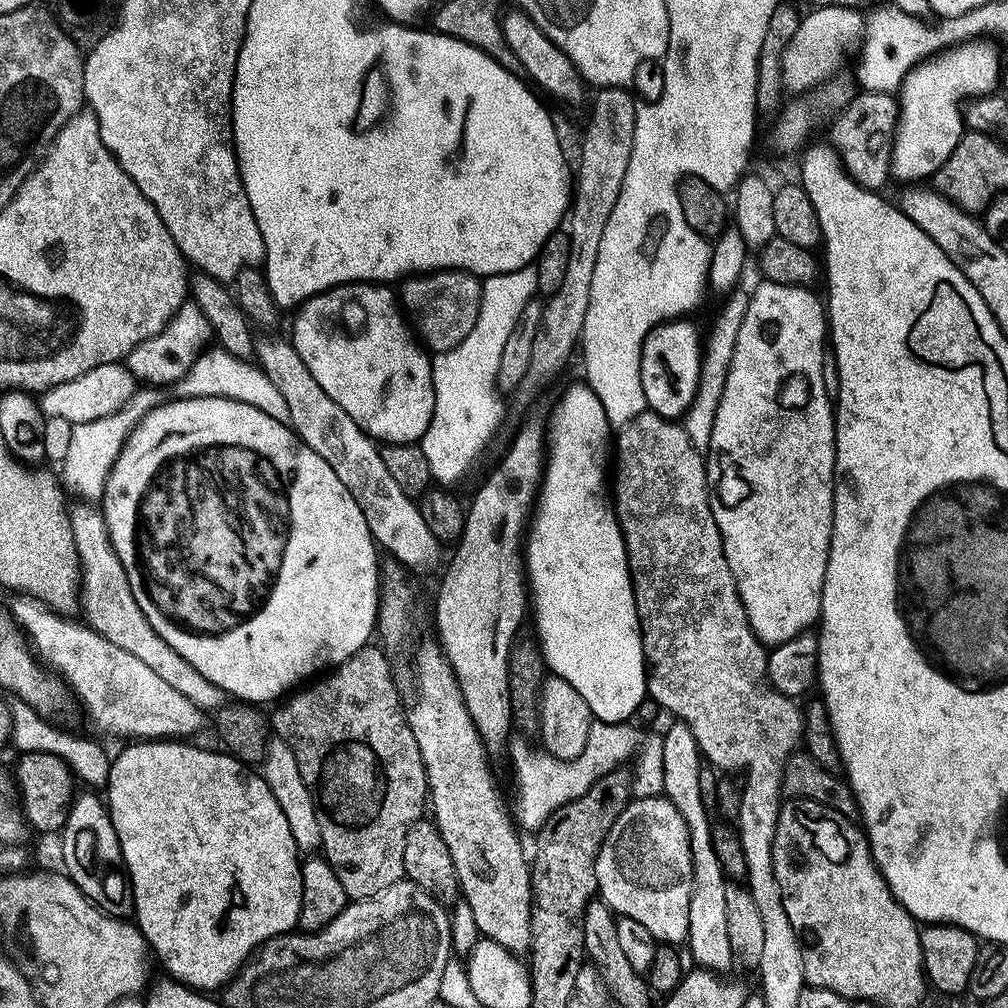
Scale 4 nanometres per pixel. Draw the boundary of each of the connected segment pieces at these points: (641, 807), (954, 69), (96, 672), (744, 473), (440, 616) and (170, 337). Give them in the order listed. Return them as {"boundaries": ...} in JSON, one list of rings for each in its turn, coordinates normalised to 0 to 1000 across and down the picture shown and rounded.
{"boundaries":[[[[658,788],[649,791],[628,793],[613,808],[609,819],[599,832],[599,838],[593,843],[587,860],[591,868],[591,885],[611,909],[629,911],[642,925],[648,934],[671,938],[683,928],[682,903],[685,899],[687,879],[686,837],[681,815],[677,808]]],[[[971,38],[951,43],[910,63],[899,73],[891,90],[894,96],[903,94],[905,87],[952,88],[945,93],[944,100],[940,103],[944,111],[936,111],[932,101],[925,95],[918,97],[917,107],[909,103],[905,111],[894,110],[893,121],[889,125],[888,144],[885,147],[884,167],[887,179],[891,178],[895,183],[907,183],[916,180],[913,179],[915,177],[922,178],[942,157],[958,130],[954,104],[969,95],[982,95],[989,90],[988,82],[992,79],[992,52],[983,42],[983,39]]],[[[20,589],[15,594],[12,603],[10,602],[10,610],[20,620],[35,650],[49,664],[59,668],[74,689],[75,687],[79,689],[88,712],[101,725],[112,726],[115,730],[131,730],[127,732],[190,732],[193,731],[190,730],[193,726],[201,724],[203,703],[192,700],[192,696],[188,696],[185,688],[177,688],[173,681],[161,677],[161,673],[157,673],[157,669],[153,669],[153,665],[149,665],[149,661],[145,661],[141,653],[133,653],[129,645],[121,645],[121,641],[113,641],[104,631],[98,631],[86,618],[74,619],[71,613],[53,607],[47,599],[32,591]]],[[[764,278],[754,280],[742,294],[740,312],[732,327],[732,339],[728,339],[728,355],[724,355],[724,367],[720,371],[720,383],[716,383],[716,395],[708,411],[706,430],[700,447],[702,465],[702,497],[712,518],[714,533],[718,539],[720,558],[730,574],[736,601],[742,610],[748,629],[759,641],[778,639],[789,631],[801,628],[802,623],[813,614],[813,598],[819,573],[819,558],[823,550],[825,515],[827,514],[827,486],[829,485],[829,414],[827,401],[817,382],[819,338],[822,336],[819,302],[808,292],[805,285],[772,283]]],[[[521,416],[516,426],[512,429],[512,434],[504,442],[500,453],[493,460],[492,465],[484,472],[484,477],[473,486],[468,492],[468,497],[463,497],[462,511],[460,514],[460,525],[456,531],[456,535],[451,537],[450,544],[452,549],[448,552],[448,557],[439,564],[440,572],[437,575],[437,584],[433,587],[433,627],[437,644],[440,646],[440,651],[446,657],[446,661],[450,665],[450,673],[458,687],[458,692],[462,698],[462,704],[466,708],[466,712],[470,716],[470,720],[476,726],[477,731],[485,739],[492,738],[496,734],[496,729],[503,724],[504,718],[509,717],[510,707],[508,704],[508,695],[504,693],[504,650],[508,644],[508,636],[513,634],[514,628],[517,626],[516,618],[520,615],[520,603],[525,602],[526,587],[522,582],[522,557],[518,545],[522,540],[522,517],[525,515],[526,509],[529,507],[533,491],[536,486],[536,477],[540,470],[540,457],[542,455],[542,421],[539,416],[526,417]]],[[[185,300],[161,328],[153,331],[153,335],[141,339],[125,354],[125,364],[130,367],[136,378],[143,380],[144,377],[147,380],[144,382],[174,382],[175,378],[180,377],[183,370],[187,368],[188,362],[194,358],[195,353],[207,344],[206,336],[210,337],[211,333],[210,323],[205,318],[205,313],[194,301]]]]}

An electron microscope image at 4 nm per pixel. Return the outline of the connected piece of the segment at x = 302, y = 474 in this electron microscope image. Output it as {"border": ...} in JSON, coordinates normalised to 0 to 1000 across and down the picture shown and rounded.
{"border":[[[188,393],[186,395],[171,395],[168,401],[156,400],[155,404],[148,407],[138,421],[131,426],[131,430],[127,432],[127,437],[121,442],[121,446],[109,466],[107,476],[103,479],[101,507],[107,523],[109,538],[125,565],[125,573],[129,577],[133,597],[137,597],[141,609],[145,609],[145,617],[149,617],[153,629],[157,629],[157,633],[161,633],[161,637],[165,637],[165,641],[169,641],[169,645],[173,645],[181,653],[185,653],[185,657],[188,657],[188,661],[192,661],[192,665],[196,665],[196,669],[200,669],[200,673],[212,677],[212,681],[216,681],[227,691],[233,692],[235,695],[249,696],[254,700],[261,699],[261,694],[271,693],[270,695],[273,695],[275,692],[281,691],[291,681],[305,676],[307,674],[305,671],[313,663],[313,655],[318,655],[319,658],[325,659],[324,661],[335,660],[343,653],[350,651],[355,645],[359,645],[368,636],[365,634],[368,631],[370,634],[371,628],[374,626],[377,605],[377,576],[379,574],[377,560],[375,555],[373,556],[375,541],[363,522],[363,514],[359,514],[359,506],[355,506],[355,498],[351,498],[347,486],[343,486],[343,482],[339,482],[339,478],[335,478],[335,470],[331,470],[331,466],[327,466],[327,462],[323,462],[323,458],[319,458],[319,454],[315,454],[315,450],[312,450],[312,446],[308,446],[308,442],[304,442],[283,418],[268,415],[268,411],[264,411],[252,403],[241,401],[235,397],[225,397],[219,393]]]}

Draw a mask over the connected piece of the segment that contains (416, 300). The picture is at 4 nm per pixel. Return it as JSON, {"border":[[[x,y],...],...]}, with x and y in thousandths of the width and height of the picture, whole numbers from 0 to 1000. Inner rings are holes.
{"border":[[[455,266],[410,272],[396,283],[396,301],[422,346],[433,351],[445,349],[454,343],[454,339],[458,339],[458,335],[462,335],[462,331],[466,331],[466,327],[470,327],[476,307],[476,283],[473,275]]]}

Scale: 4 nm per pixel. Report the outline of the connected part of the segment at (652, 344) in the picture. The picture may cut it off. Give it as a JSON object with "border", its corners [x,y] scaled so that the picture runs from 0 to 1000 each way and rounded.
{"border":[[[672,315],[652,321],[641,331],[636,345],[636,375],[640,399],[646,408],[662,417],[671,417],[688,404],[690,390],[694,388],[694,359],[696,356],[696,329],[683,315]]]}

